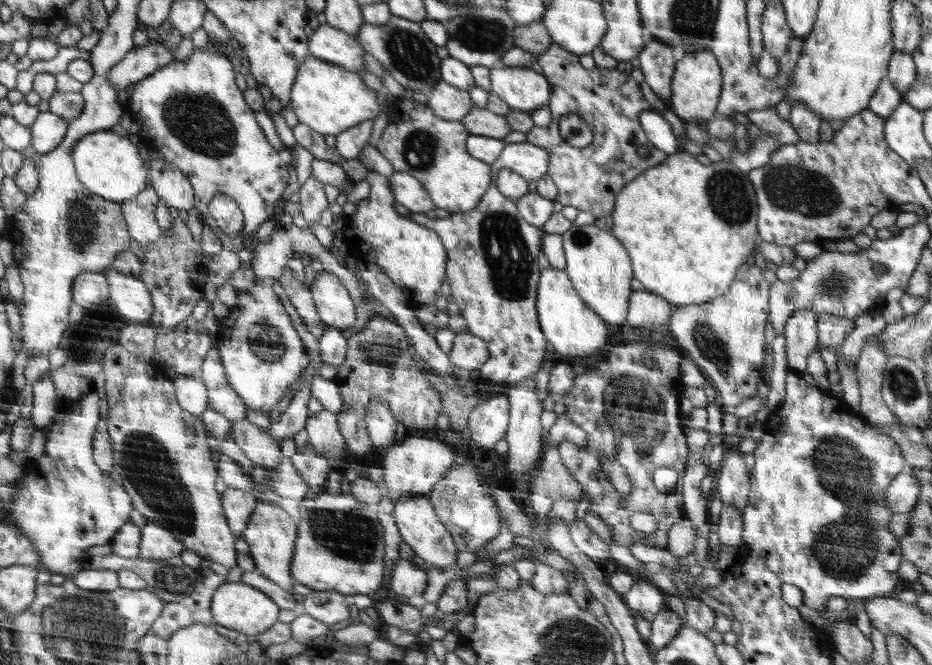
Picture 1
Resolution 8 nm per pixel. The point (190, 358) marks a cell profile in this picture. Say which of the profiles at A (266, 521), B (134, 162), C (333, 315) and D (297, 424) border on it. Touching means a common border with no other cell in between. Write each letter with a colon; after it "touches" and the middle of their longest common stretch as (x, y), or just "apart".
A: apart
B: apart
C: apart
D: apart

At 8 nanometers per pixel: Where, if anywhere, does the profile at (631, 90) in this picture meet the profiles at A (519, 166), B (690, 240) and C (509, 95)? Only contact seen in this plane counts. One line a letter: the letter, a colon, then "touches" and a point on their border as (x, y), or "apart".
A: touches (542, 148)
B: touches (631, 182)
C: touches (547, 79)

